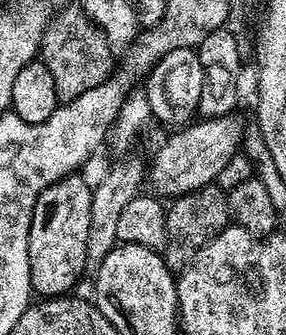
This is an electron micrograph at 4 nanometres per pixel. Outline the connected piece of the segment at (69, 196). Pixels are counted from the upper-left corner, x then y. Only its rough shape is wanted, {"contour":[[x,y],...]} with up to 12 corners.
{"contour":[[92,185],[41,190],[29,230],[31,286],[59,298],[87,268]]}

